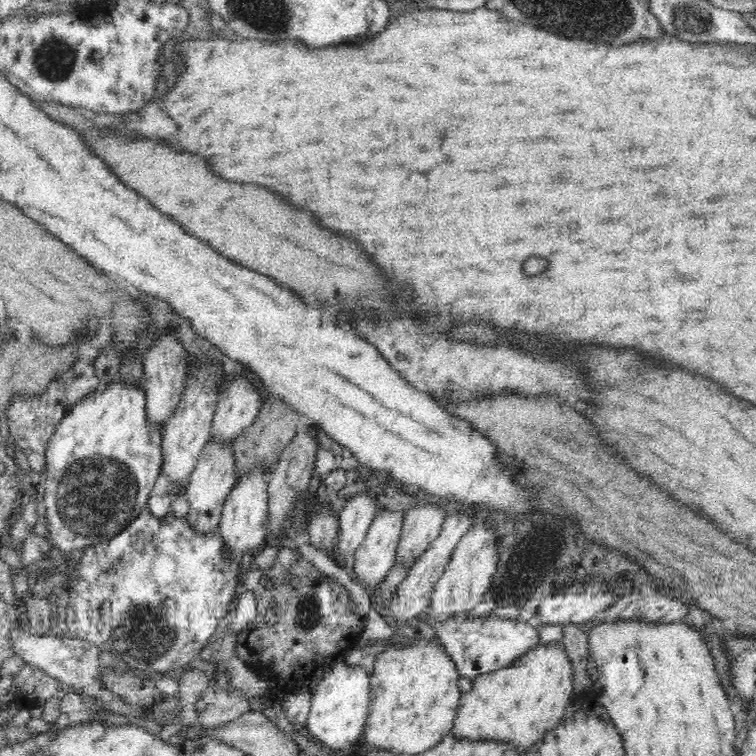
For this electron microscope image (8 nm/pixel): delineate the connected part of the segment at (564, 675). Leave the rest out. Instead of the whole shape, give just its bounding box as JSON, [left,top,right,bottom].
[451,640,575,750]

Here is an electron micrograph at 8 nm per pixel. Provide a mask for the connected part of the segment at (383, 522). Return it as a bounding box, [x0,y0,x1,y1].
[354,509,406,582]

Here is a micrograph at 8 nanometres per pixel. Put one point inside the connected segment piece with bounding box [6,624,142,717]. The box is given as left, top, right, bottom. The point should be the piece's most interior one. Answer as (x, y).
(74, 661)

